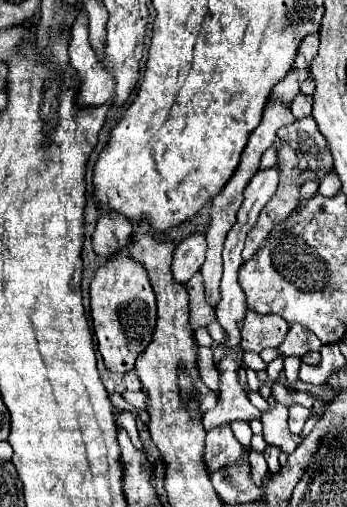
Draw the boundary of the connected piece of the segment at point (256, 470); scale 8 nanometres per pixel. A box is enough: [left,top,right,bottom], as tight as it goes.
[250,451,266,485]

